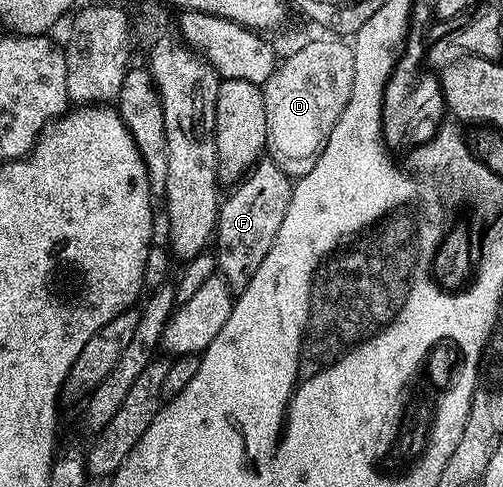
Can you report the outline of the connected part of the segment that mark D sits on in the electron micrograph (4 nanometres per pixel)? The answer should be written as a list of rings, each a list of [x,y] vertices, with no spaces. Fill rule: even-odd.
[[[326,38],[330,40],[310,40],[303,48],[298,48],[290,57],[283,59],[268,82],[261,85],[264,94],[264,114],[268,134],[266,135],[266,152],[269,159],[280,166],[292,178],[308,174],[324,150],[326,140],[332,134],[340,114],[344,114],[344,106],[348,106],[348,98],[352,98],[352,82],[356,74],[354,49],[345,39]]]

